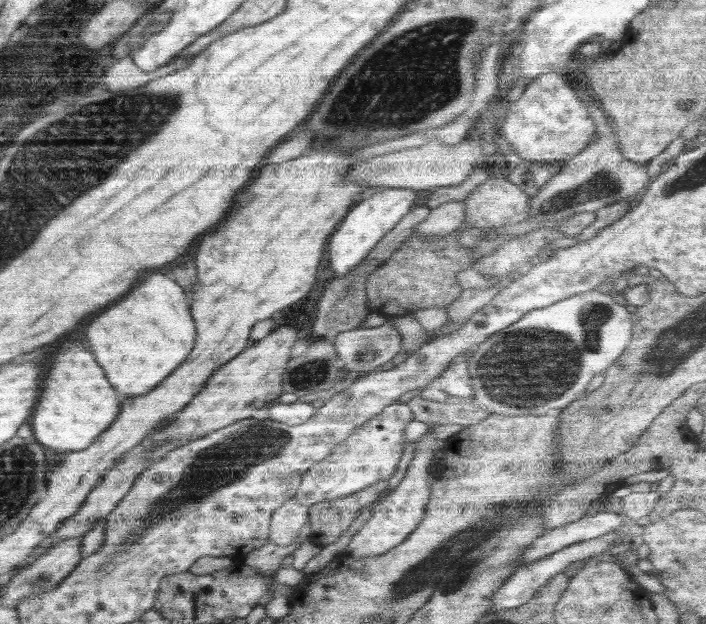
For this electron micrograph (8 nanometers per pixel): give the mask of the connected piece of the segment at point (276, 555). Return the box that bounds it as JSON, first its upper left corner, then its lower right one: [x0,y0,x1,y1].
[242,540,300,576]

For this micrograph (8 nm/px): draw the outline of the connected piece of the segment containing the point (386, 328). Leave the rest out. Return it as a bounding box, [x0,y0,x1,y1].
[332,316,401,373]

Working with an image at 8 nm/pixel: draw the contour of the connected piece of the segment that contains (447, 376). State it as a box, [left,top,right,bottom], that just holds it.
[436,362,473,402]

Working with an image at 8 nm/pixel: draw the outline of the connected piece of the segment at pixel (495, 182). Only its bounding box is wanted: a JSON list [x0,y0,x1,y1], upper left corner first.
[464,171,529,228]

